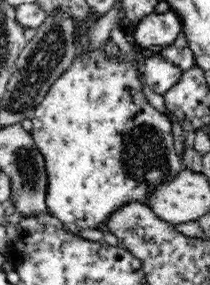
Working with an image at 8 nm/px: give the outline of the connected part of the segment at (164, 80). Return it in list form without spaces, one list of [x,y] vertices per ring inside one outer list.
[[[149,50],[141,66],[143,82],[151,86],[155,94],[163,96],[171,86],[177,84],[183,70],[176,64],[163,58],[156,50]]]

